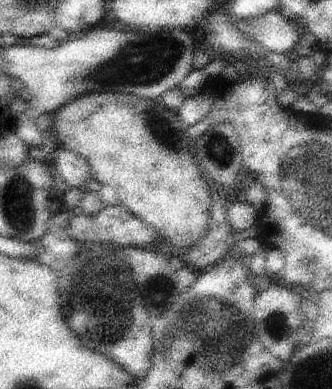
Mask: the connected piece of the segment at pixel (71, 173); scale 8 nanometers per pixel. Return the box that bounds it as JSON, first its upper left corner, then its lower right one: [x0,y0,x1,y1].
[53,147,94,193]

